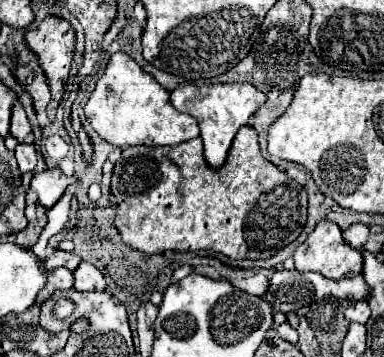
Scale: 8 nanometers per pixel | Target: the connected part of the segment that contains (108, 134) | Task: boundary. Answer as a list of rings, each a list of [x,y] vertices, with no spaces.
[[[115,52],[111,56],[105,74],[97,80],[97,86],[83,110],[99,136],[121,148],[139,144],[173,146],[199,136],[195,118],[179,114],[179,110],[175,110],[169,102],[169,92],[151,74],[143,72],[125,52]]]

